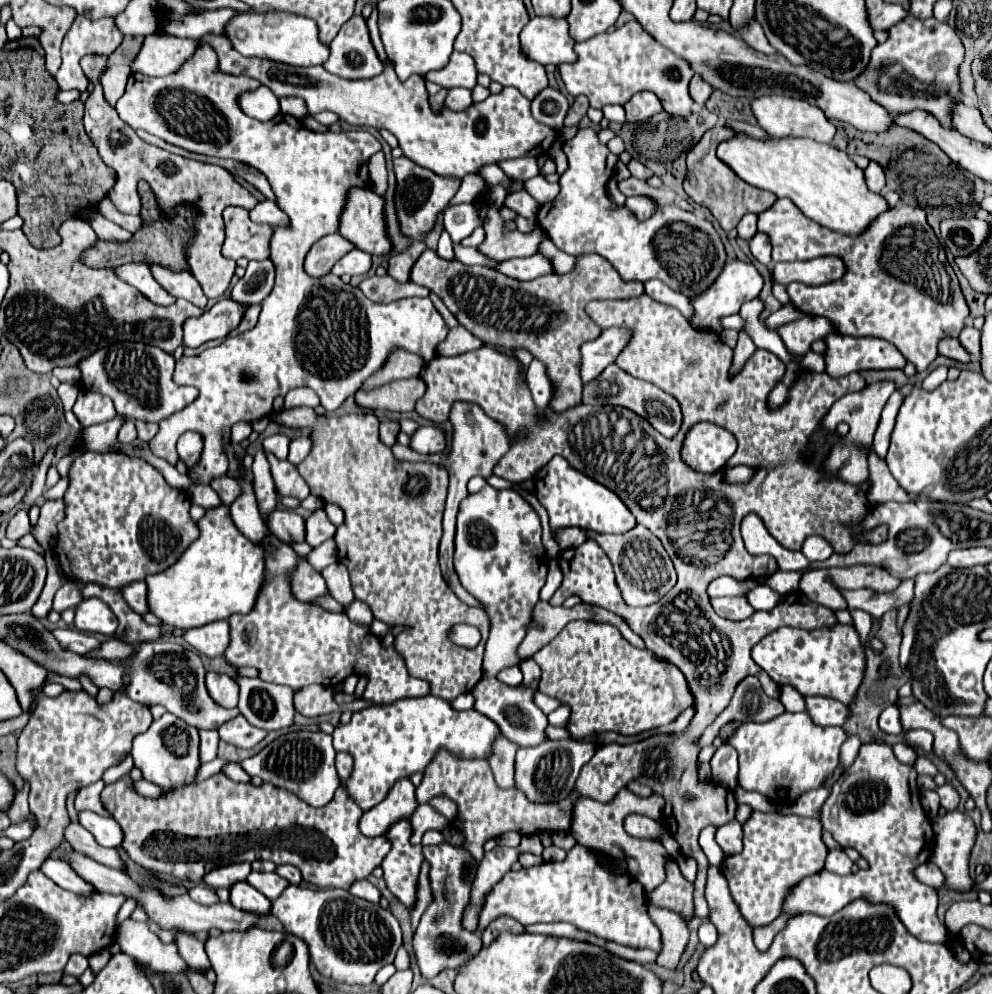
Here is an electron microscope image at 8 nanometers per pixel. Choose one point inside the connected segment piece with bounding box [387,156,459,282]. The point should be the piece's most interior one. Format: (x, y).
(421, 196)

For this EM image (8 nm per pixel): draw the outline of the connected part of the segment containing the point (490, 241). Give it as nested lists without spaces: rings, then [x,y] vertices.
[[[493,200],[483,226],[487,226],[487,236],[477,248],[483,256],[493,262],[503,262],[519,256],[533,256],[543,240],[543,230],[537,228],[531,234],[521,234],[519,230],[505,230],[505,220],[499,214],[501,200]]]

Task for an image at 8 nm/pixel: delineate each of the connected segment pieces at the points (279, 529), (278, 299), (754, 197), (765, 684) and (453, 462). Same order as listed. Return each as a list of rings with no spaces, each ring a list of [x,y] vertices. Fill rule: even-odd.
[[[273,510],[265,520],[279,540],[289,544],[305,540],[305,520],[293,510]]]
[[[209,44],[199,46],[199,50],[173,74],[151,78],[143,74],[131,74],[127,82],[125,94],[117,100],[119,116],[131,128],[143,128],[149,134],[163,138],[169,144],[185,148],[189,152],[231,158],[241,164],[249,164],[267,176],[275,196],[277,206],[289,216],[289,226],[277,226],[271,236],[271,262],[275,264],[275,286],[271,294],[263,300],[263,310],[259,322],[253,330],[245,334],[237,334],[233,338],[225,338],[219,346],[201,352],[199,356],[183,356],[175,366],[175,382],[183,386],[195,386],[199,390],[199,398],[189,404],[185,410],[169,416],[159,422],[157,436],[149,442],[151,452],[159,458],[165,458],[171,466],[179,462],[175,444],[179,436],[187,430],[199,432],[205,440],[205,450],[199,464],[193,470],[193,478],[203,484],[209,484],[213,478],[227,472],[227,454],[225,444],[231,440],[231,426],[237,422],[255,422],[267,416],[273,408],[275,396],[285,396],[289,390],[297,386],[307,386],[317,392],[321,406],[327,412],[337,410],[347,396],[361,388],[361,384],[383,366],[389,352],[393,348],[405,348],[413,354],[425,358],[425,362],[437,356],[435,348],[441,340],[445,340],[449,328],[441,314],[435,310],[429,298],[403,298],[391,304],[375,304],[359,288],[345,284],[335,276],[309,276],[303,270],[303,260],[308,251],[319,238],[337,232],[341,208],[345,204],[345,196],[351,186],[369,186],[367,162],[369,158],[381,150],[380,142],[365,130],[351,132],[313,132],[303,126],[301,120],[289,114],[277,114],[269,122],[259,122],[241,112],[237,106],[237,96],[241,92],[255,90],[260,82],[249,76],[233,76],[217,70],[217,54]],[[329,356],[341,356],[341,376],[337,376],[337,384],[333,378],[331,384],[331,368]],[[243,372],[251,376],[251,380],[243,378]]]
[[[711,128],[703,134],[703,138],[699,140],[699,144],[695,144],[695,148],[687,154],[687,178],[683,182],[685,192],[701,206],[709,208],[711,214],[717,218],[717,222],[721,224],[721,228],[725,232],[731,232],[733,228],[737,228],[739,220],[745,214],[759,214],[763,210],[767,210],[777,196],[773,196],[773,192],[765,192],[759,188],[753,188],[751,184],[745,184],[731,168],[727,168],[725,164],[721,164],[721,160],[717,160],[715,156],[715,148],[721,140],[727,140],[729,136],[733,136],[735,132],[729,128]]]
[[[757,676],[764,693],[771,698],[777,698],[779,696],[779,686],[769,678],[769,676]]]
[[[457,402],[453,406],[453,448],[451,448],[451,454],[417,454],[411,448],[401,446],[401,444],[395,444],[391,450],[393,450],[397,460],[411,460],[411,462],[431,460],[435,464],[445,466],[445,470],[449,472],[449,494],[447,494],[445,516],[443,516],[443,538],[441,538],[441,546],[439,546],[439,562],[441,562],[443,578],[449,584],[449,588],[457,594],[457,598],[463,600],[469,606],[483,608],[483,604],[477,602],[475,596],[469,596],[469,592],[465,592],[465,588],[461,588],[461,582],[457,580],[457,574],[455,574],[455,568],[453,568],[455,516],[457,516],[457,510],[459,510],[459,502],[467,496],[467,482],[473,476],[489,478],[493,474],[493,466],[497,464],[497,460],[509,450],[509,438],[505,436],[505,428],[501,424],[493,424],[493,420],[489,416],[485,416],[485,412],[479,406]]]

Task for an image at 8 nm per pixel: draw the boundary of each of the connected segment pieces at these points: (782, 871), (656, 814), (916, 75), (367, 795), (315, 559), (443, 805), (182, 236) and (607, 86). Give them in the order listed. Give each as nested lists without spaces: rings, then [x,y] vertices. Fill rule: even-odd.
[[[753,812],[743,824],[743,852],[727,856],[721,872],[729,882],[731,898],[743,918],[753,926],[771,924],[783,910],[787,892],[805,876],[823,870],[827,846],[821,840],[821,824],[813,818],[779,812]]]
[[[627,788],[617,792],[615,800],[607,802],[607,804],[591,800],[591,798],[581,798],[573,810],[571,834],[575,836],[575,840],[581,846],[587,846],[587,848],[599,850],[599,852],[607,852],[611,856],[625,858],[629,864],[629,874],[643,886],[645,892],[653,892],[665,880],[667,852],[661,844],[657,844],[657,840],[649,842],[649,840],[639,840],[639,838],[629,836],[623,828],[623,822],[625,822],[625,816],[631,816],[631,814],[642,814],[652,819],[661,819],[664,806],[664,798],[657,794],[653,794],[649,798],[639,798],[639,796],[631,794]]]
[[[905,16],[901,24],[893,24],[893,28],[889,28],[889,38],[873,48],[869,68],[861,72],[853,84],[865,90],[889,112],[911,112],[921,108],[931,112],[941,124],[945,124],[945,128],[951,128],[951,108],[955,100],[961,98],[957,76],[961,60],[963,44],[949,24],[935,18],[921,20],[915,16]],[[887,66],[899,66],[901,72],[881,72]]]
[[[425,696],[355,712],[347,724],[335,726],[333,746],[337,752],[347,752],[355,760],[349,780],[345,780],[345,790],[365,812],[379,804],[397,780],[423,772],[441,746],[461,758],[487,758],[497,734],[497,724],[487,716],[475,710],[457,712],[447,700]]]
[[[333,538],[328,539],[320,546],[314,548],[307,556],[307,559],[313,568],[315,568],[315,570],[320,573],[323,568],[326,568],[330,564],[337,561],[336,548],[337,546],[335,540]]]
[[[433,798],[429,804],[431,804],[433,808],[437,808],[447,820],[453,820],[453,814],[457,814],[457,806],[451,804],[451,802],[445,800],[445,798]]]
[[[139,182],[137,186],[139,190],[139,196],[141,196],[141,220],[143,220],[143,228],[137,230],[131,240],[127,242],[103,242],[103,240],[97,240],[95,246],[87,248],[83,254],[81,254],[81,262],[89,268],[113,268],[113,266],[121,266],[121,264],[127,264],[127,262],[157,262],[157,264],[165,264],[173,270],[185,270],[189,268],[187,266],[187,260],[185,260],[185,244],[189,242],[189,222],[193,222],[193,216],[195,216],[195,210],[189,208],[189,206],[183,206],[179,208],[179,216],[171,218],[171,222],[167,222],[167,218],[161,214],[159,206],[157,206],[157,200],[149,188],[147,182]]]
[[[637,20],[627,22],[615,32],[599,34],[591,40],[575,44],[577,62],[559,64],[561,78],[571,96],[585,94],[593,108],[603,108],[605,104],[613,104],[613,80],[617,80],[617,92],[621,96],[633,96],[637,92],[649,90],[657,94],[663,108],[671,116],[689,116],[693,100],[687,92],[693,70],[689,62],[681,56],[675,56],[669,48],[661,46]]]

